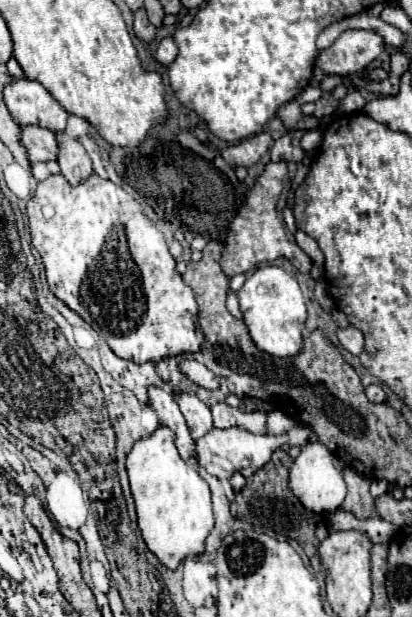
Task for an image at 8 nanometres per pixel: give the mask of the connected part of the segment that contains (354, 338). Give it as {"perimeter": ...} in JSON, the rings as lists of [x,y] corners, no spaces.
{"perimeter":[[[348,325],[348,327],[344,327],[344,329],[338,329],[336,335],[338,335],[340,345],[342,345],[344,349],[348,349],[352,355],[360,355],[360,353],[362,353],[364,335],[362,335],[356,327]]]}

